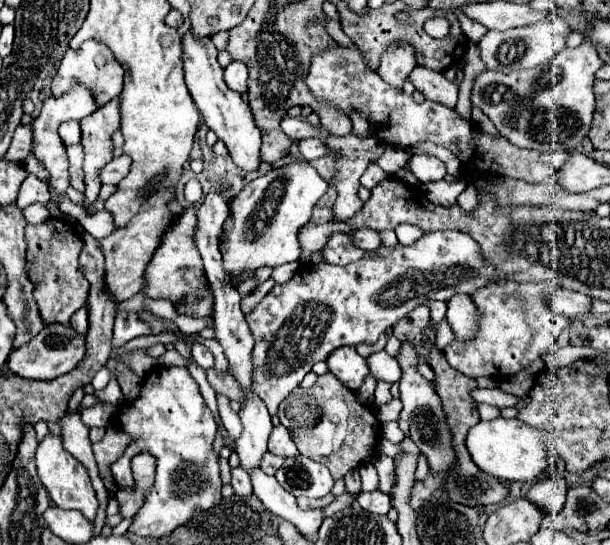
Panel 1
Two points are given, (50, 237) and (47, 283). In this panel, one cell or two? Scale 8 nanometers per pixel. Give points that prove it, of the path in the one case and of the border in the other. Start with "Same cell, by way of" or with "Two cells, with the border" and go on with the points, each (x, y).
Same cell, by way of (48, 260)

